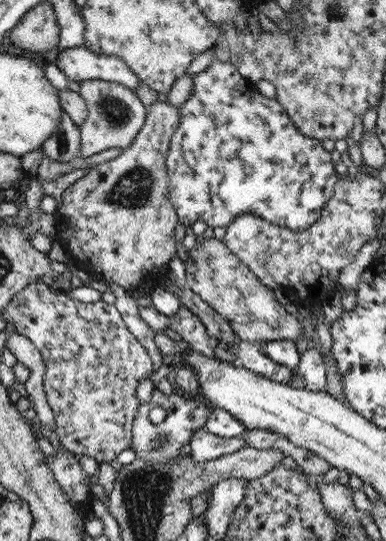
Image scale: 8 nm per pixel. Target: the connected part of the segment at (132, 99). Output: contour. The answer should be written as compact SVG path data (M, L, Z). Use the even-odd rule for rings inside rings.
M89 79L78 83L78 93L87 107L86 119L78 125L80 145L78 158L87 158L105 149L124 149L134 139L145 120L144 107L130 88L111 81Z

